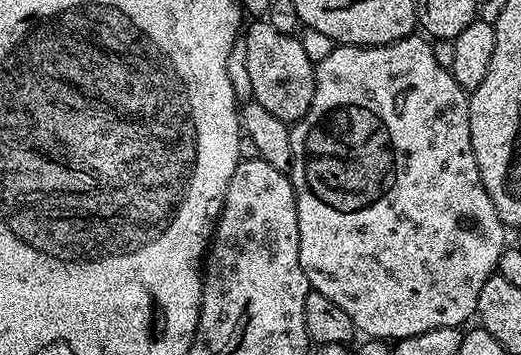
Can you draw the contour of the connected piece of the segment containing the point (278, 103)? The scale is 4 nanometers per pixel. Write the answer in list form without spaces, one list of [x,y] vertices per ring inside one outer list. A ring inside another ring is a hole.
[[[255,18],[245,28],[245,58],[249,58],[249,82],[254,103],[288,122],[300,120],[309,110],[315,93],[315,65],[309,62],[298,35],[281,34],[265,18]]]

